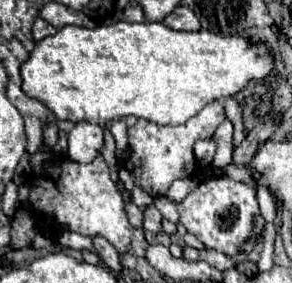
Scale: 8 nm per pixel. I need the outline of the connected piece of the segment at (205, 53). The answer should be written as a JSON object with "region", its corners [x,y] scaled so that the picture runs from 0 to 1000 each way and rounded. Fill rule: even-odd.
{"region":[[[397,78],[373,92],[291,99],[291,92],[223,92],[195,106],[182,127],[154,127],[147,141],[120,148],[99,205],[72,226],[72,318],[134,360],[147,360],[195,424],[236,431],[318,431],[356,459],[356,519],[349,551],[373,587],[380,633],[404,654],[432,714],[432,749],[442,784],[459,806],[490,799],[493,763],[466,721],[449,707],[445,682],[425,664],[404,625],[404,569],[394,555],[397,509],[380,470],[363,470],[360,442],[373,424],[408,424],[428,410],[497,417],[531,438],[565,445],[613,445],[668,410],[695,375],[729,353],[805,339],[832,318],[853,283],[887,276],[908,283],[914,261],[935,247],[935,212],[914,191],[908,155],[866,163],[846,134],[825,127],[757,127],[716,106],[675,113],[599,113],[551,78]]]}

